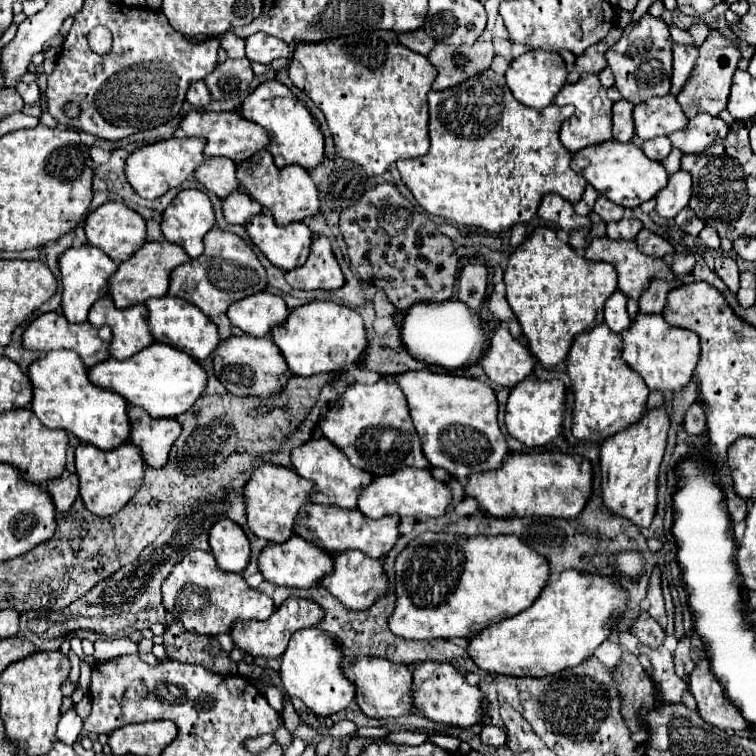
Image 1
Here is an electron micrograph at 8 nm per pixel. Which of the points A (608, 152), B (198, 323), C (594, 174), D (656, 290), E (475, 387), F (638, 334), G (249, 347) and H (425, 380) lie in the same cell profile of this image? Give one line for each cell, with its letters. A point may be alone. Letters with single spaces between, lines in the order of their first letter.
A C
B
D
E H
F
G

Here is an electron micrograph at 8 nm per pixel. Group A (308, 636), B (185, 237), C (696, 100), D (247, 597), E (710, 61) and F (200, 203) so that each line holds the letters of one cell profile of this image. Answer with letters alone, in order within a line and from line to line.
A
B F
C E
D

